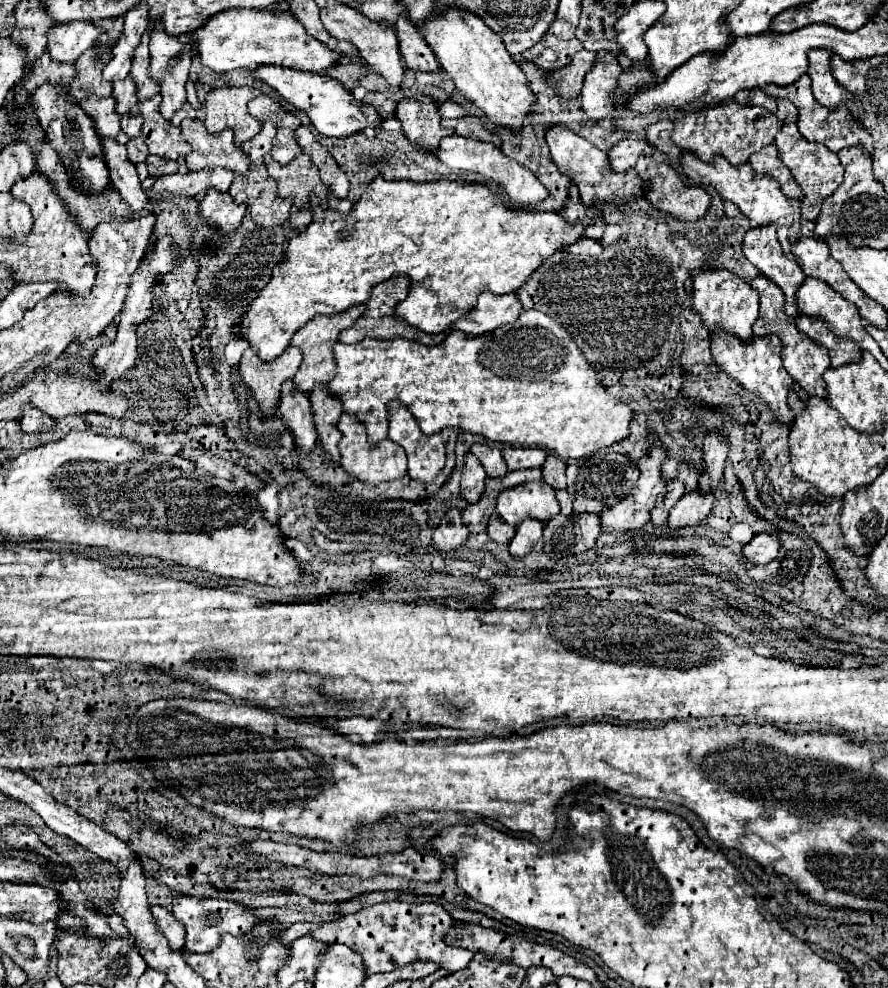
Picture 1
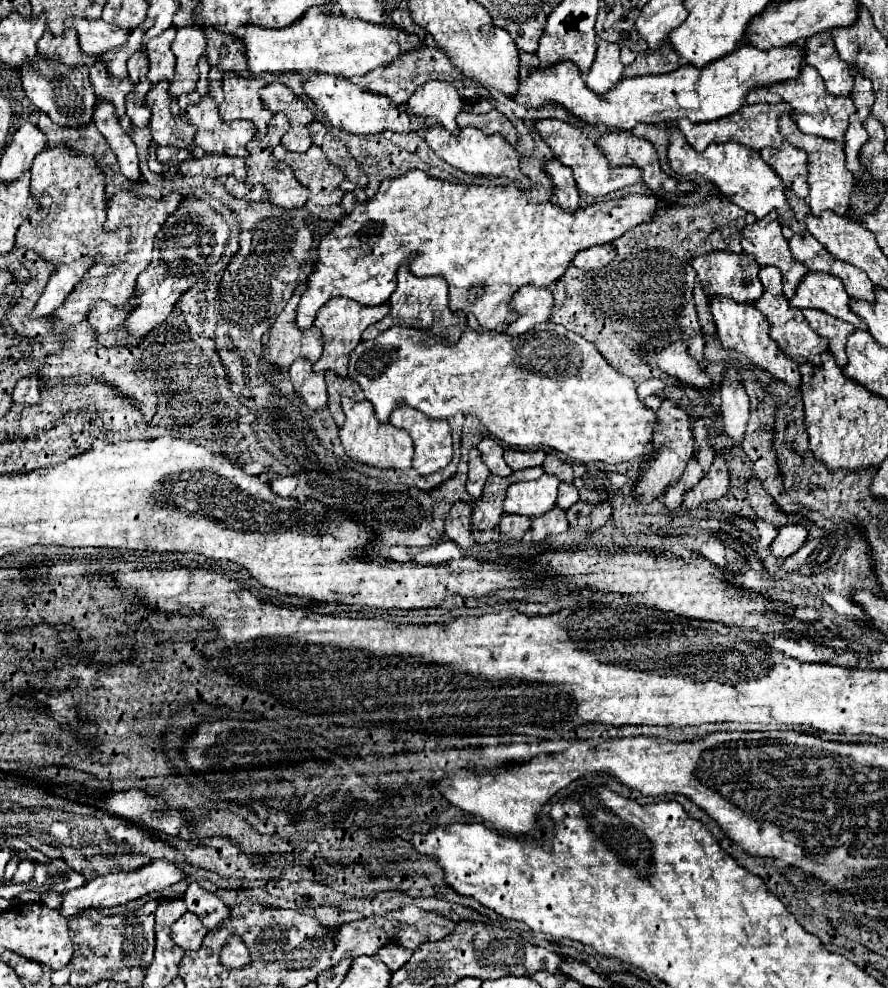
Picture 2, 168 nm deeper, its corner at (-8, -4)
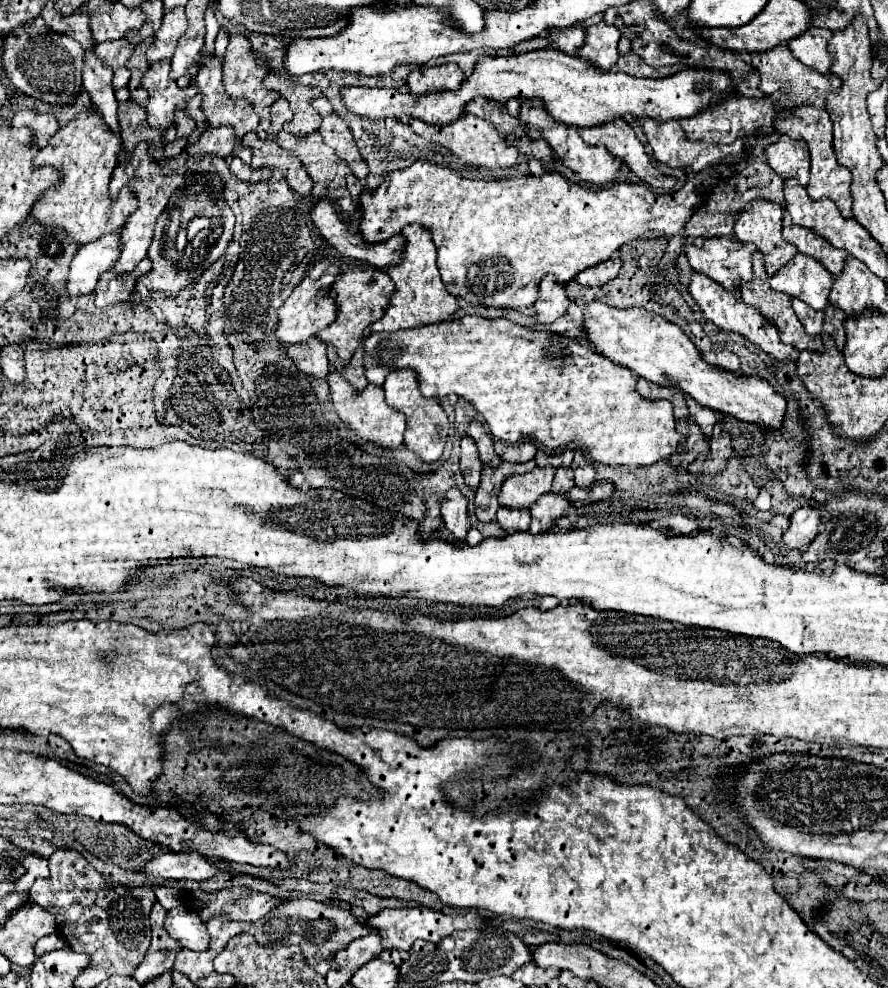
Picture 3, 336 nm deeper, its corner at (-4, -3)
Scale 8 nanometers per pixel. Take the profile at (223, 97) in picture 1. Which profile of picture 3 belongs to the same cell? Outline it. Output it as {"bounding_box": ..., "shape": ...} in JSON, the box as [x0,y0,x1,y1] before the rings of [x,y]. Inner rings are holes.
{"bounding_box":[222,34,278,140],"shape":[[[230,34],[230,44],[226,48],[226,54],[224,54],[224,60],[222,62],[224,62],[224,90],[226,90],[226,94],[232,100],[244,98],[244,100],[248,100],[254,106],[254,112],[260,116],[258,136],[264,140],[266,138],[266,132],[268,132],[268,126],[270,126],[270,110],[268,108],[278,100],[278,94],[276,92],[266,90],[262,86],[262,80],[268,74],[268,70],[256,62],[256,56],[254,56],[252,48],[250,48],[248,40],[242,34]]]}

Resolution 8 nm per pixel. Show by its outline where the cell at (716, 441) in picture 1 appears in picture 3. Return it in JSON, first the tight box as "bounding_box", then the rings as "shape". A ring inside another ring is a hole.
{"bounding_box":[702,350,740,374],"shape":[[[720,350],[720,352],[708,352],[708,354],[702,354],[702,358],[712,364],[712,366],[718,366],[718,368],[724,368],[728,372],[734,372],[734,374],[740,374],[740,360],[736,354],[728,352],[728,350]]]}

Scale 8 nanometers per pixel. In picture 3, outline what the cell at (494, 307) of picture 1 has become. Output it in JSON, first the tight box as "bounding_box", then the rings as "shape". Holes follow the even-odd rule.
{"bounding_box":[534,274,570,324],"shape":[[[546,274],[540,282],[538,300],[534,302],[534,308],[536,308],[534,320],[540,324],[550,324],[566,312],[568,304],[570,304],[570,300],[564,292],[564,286],[560,282],[556,282],[554,276]]]}

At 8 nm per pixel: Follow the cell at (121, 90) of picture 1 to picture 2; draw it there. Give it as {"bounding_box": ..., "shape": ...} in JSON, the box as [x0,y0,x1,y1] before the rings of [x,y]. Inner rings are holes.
{"bounding_box":[128,51,150,97],"shape":[[[138,51],[134,53],[130,59],[128,59],[128,77],[134,81],[134,91],[138,97],[144,97],[150,89],[150,83],[148,83],[148,61],[146,61],[146,53]]]}

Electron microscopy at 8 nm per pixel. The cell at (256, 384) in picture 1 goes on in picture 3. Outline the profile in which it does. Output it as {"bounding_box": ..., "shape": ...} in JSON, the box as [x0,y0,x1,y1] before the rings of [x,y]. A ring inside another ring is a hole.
{"bounding_box":[276,260,338,346],"shape":[[[322,260],[310,268],[310,272],[304,276],[304,280],[294,288],[294,292],[288,296],[288,300],[278,308],[278,326],[276,326],[276,338],[282,346],[290,346],[296,342],[306,342],[310,336],[316,336],[322,328],[326,328],[330,322],[334,322],[336,310],[334,300],[330,300],[330,294],[318,296],[322,290],[330,290],[334,284],[334,278],[338,274],[338,264],[332,260]]]}

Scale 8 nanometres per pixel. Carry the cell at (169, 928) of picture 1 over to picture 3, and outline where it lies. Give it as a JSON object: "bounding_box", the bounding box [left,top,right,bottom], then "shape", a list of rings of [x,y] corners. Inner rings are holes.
{"bounding_box":[164,906,208,952],"shape":[[[178,906],[174,910],[168,912],[164,928],[168,930],[168,934],[178,940],[184,948],[202,952],[208,948],[208,932],[204,922],[200,920],[200,916],[192,910],[186,910],[184,906]]]}

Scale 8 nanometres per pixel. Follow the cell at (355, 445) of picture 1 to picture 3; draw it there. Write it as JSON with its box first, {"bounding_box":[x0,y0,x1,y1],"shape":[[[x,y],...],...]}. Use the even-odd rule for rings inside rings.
{"bounding_box":[326,368,406,450],"shape":[[[330,368],[330,374],[326,376],[328,384],[330,384],[330,394],[332,394],[332,404],[336,414],[340,416],[340,420],[360,438],[372,442],[374,446],[382,448],[382,450],[396,450],[404,444],[404,430],[406,430],[406,418],[400,412],[394,412],[386,402],[384,402],[384,390],[382,388],[374,388],[372,384],[368,384],[362,392],[354,392],[354,388],[350,388],[350,384],[346,384],[346,380],[340,378],[340,374]]]}

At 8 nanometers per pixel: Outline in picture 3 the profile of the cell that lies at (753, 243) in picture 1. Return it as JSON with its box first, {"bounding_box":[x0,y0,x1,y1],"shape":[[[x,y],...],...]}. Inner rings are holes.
{"bounding_box":[734,200,798,276],"shape":[[[754,200],[738,214],[734,224],[736,240],[744,244],[756,244],[758,252],[764,254],[766,272],[774,276],[782,266],[786,266],[798,250],[782,240],[782,208],[768,200]]]}

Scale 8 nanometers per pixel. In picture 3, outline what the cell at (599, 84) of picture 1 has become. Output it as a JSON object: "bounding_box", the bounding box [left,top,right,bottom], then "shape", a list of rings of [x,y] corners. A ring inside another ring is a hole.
{"bounding_box":[578,22,620,72],"shape":[[[600,22],[596,26],[586,28],[586,40],[584,40],[584,46],[580,48],[578,56],[588,60],[596,70],[610,72],[616,68],[618,40],[620,40],[618,28]]]}

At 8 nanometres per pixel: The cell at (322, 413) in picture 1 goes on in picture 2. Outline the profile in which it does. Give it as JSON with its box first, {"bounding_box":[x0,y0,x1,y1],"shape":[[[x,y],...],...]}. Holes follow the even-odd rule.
{"bounding_box":[326,373,364,427],"shape":[[[326,373],[326,385],[328,385],[328,409],[336,425],[340,427],[344,423],[340,399],[350,397],[354,401],[362,401],[364,393],[362,389],[358,389],[358,383],[352,377],[334,377],[334,373]]]}

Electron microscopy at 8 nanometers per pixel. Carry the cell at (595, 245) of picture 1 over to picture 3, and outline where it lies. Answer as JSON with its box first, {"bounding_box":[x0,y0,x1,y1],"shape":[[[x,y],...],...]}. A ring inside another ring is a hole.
{"bounding_box":[574,258,620,286],"shape":[[[610,258],[606,262],[600,262],[592,268],[586,268],[582,270],[574,280],[578,284],[584,284],[584,286],[598,286],[598,284],[604,284],[608,280],[612,280],[620,270],[620,260],[618,258]]]}

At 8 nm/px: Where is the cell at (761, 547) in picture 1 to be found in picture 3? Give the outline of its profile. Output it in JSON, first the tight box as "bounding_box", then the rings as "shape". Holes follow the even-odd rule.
{"bounding_box":[782,506,820,550],"shape":[[[802,506],[790,516],[790,526],[782,536],[782,542],[788,550],[802,548],[810,544],[820,532],[820,514],[812,506]]]}

